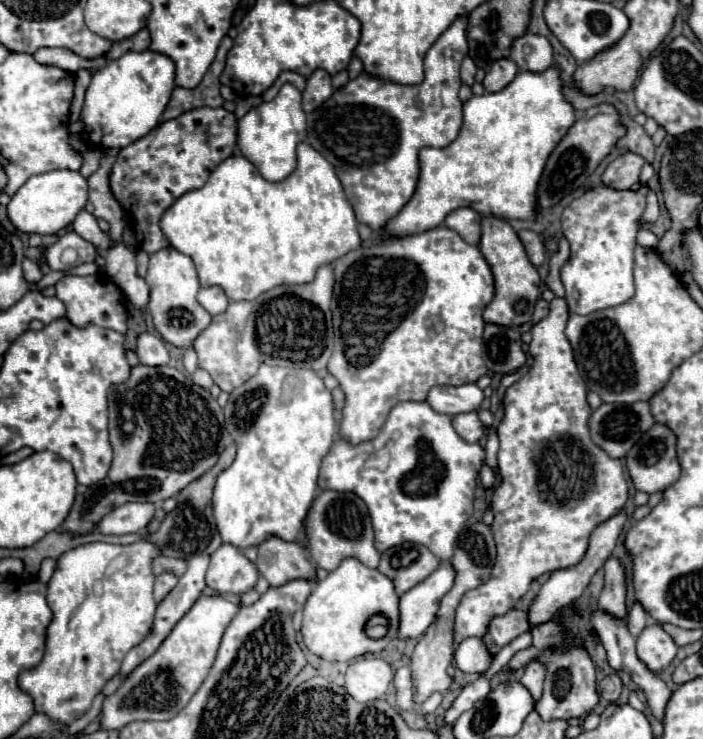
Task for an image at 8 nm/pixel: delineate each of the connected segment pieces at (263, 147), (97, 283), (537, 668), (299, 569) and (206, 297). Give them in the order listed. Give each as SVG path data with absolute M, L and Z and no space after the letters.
M286 83L282 85L276 99L248 111L238 121L238 147L266 181L282 181L296 167L296 145L306 141L306 115L300 101L300 91L294 85Z
M96 273L90 277L66 275L56 283L56 297L64 303L66 317L70 319L72 325L84 327L84 325L92 323L92 325L98 325L104 329L126 333L128 313L126 313L126 307L122 303L122 293L108 275L104 275L104 273Z
M538 661L526 665L524 675L520 677L520 683L530 691L534 701L538 701L542 695L542 685L544 685L544 667Z
M270 537L258 545L256 565L260 575L272 587L284 585L286 581L292 581L298 577L316 581L314 567L308 559L306 549L302 549L296 543L286 543L278 537Z
M202 287L198 291L198 303L210 313L218 315L228 307L228 297L222 291L222 287Z

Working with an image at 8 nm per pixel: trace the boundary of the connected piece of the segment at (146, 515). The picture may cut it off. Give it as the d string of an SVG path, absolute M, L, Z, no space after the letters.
M126 503L118 509L112 509L102 521L98 521L96 529L104 535L126 535L126 533L144 533L146 525L154 515L152 503Z

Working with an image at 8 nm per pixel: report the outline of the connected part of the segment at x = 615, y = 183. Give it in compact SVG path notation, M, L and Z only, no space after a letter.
M626 153L622 159L614 159L604 175L602 183L614 189L630 189L640 179L640 169L644 165L644 157L638 153Z

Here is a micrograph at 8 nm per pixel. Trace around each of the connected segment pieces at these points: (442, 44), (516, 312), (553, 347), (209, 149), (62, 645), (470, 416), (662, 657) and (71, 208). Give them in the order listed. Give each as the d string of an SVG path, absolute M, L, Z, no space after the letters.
M458 17L428 49L426 75L420 85L396 85L368 73L360 73L308 115L308 143L330 165L334 165L344 193L354 207L358 223L368 225L372 231L382 231L386 221L394 217L412 197L418 181L418 151L422 147L450 145L462 127L462 101L458 99L458 89L462 83L458 71L468 53L466 23L466 17Z
M484 217L482 219L482 239L478 243L486 263L492 269L494 275L494 299L484 309L484 321L494 325L506 325L506 327L520 327L532 319L534 303L540 295L540 275L536 267L528 261L528 255L516 235L516 231L498 217Z
M554 297L550 311L544 319L532 325L532 341L528 353L534 357L532 369L506 389L504 417L498 427L500 451L498 451L498 485L492 495L494 523L490 525L496 541L496 563L488 581L480 587L464 593L456 611L456 643L466 637L482 637L494 615L504 615L516 605L516 601L528 591L530 581L548 571L566 569L576 565L586 549L592 529L610 517L618 515L628 499L628 485L624 469L618 459L606 457L598 445L594 445L588 429L590 405L586 401L586 385L578 373L570 341L564 335L568 321L568 305L564 299Z
M200 107L200 109L186 111L176 119L162 121L146 137L140 137L132 145L120 149L116 161L110 169L110 175L108 175L110 191L112 191L114 199L122 205L128 219L132 219L132 225L136 229L136 241L138 241L138 247L142 251L152 255L158 249L170 247L168 239L164 237L164 233L160 229L160 219L162 219L164 211L170 209L172 203L178 197L182 197L184 193L202 187L206 183L210 171L214 171L214 167L218 167L224 159L228 159L232 155L234 147L236 147L236 119L234 119L234 115L222 107L218 107L218 109Z
M138 541L132 545L110 545L110 543L88 543L62 553L56 561L56 569L48 581L46 603L52 609L52 621L46 629L46 649L42 661L20 673L20 687L34 699L36 711L50 715L56 721L72 723L84 715L96 693L102 691L104 683L120 671L124 655L140 643L152 627L152 617L156 609L154 601L154 575L152 559L158 549L152 543Z
M462 413L452 417L452 425L456 433L466 441L466 443L478 443L484 435L484 425L480 423L476 413Z
M660 625L646 627L636 641L638 659L654 673L666 669L674 661L676 651L678 651L678 645Z
M58 169L42 175L34 175L22 185L10 203L6 205L8 209L8 219L10 223L22 231L22 233L38 233L38 235L56 235L62 229L66 229L78 211L84 209L88 201L88 183L78 171L70 169Z

